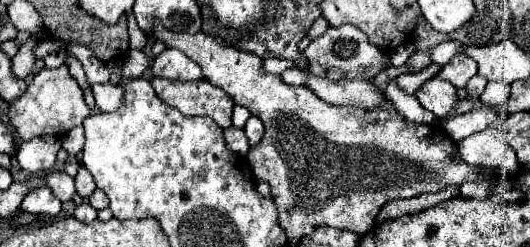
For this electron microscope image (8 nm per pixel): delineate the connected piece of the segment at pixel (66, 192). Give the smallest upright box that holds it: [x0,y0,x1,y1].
[43,170,75,200]

